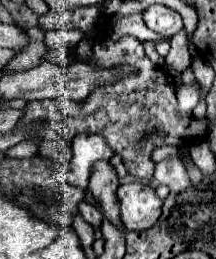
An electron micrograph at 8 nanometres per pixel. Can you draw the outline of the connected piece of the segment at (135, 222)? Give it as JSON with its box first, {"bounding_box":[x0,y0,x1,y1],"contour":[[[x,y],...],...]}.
{"bounding_box":[119,181,161,231],"contour":[[[133,181],[119,185],[119,217],[125,231],[145,231],[151,229],[161,215],[161,199],[155,195],[155,189],[149,183]]]}

